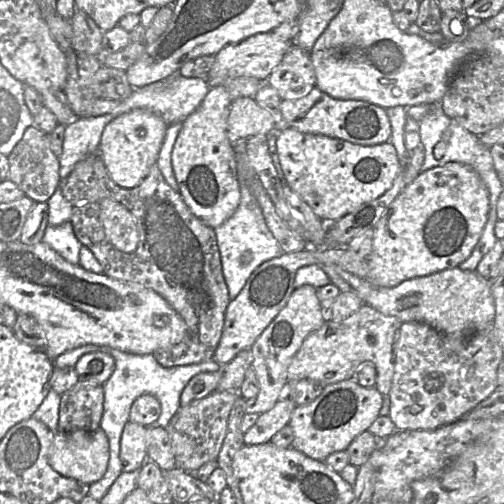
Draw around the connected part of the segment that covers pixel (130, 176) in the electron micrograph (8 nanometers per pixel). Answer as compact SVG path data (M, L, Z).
M144 109L124 113L109 122L101 135L99 155L110 178L120 187L134 188L157 163L168 124L158 115Z

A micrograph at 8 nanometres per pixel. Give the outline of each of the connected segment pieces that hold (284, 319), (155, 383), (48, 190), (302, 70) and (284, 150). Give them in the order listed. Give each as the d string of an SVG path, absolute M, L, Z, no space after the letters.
M311 285L295 288L286 305L264 329L251 347L252 368L259 382L258 394L246 400L245 414L262 414L270 410L284 395L287 385L287 370L293 356L300 349L305 338L319 329L328 319L321 307L317 289Z
M94 344L83 345L60 354L55 359L55 366L57 369L74 367L82 355L91 352L107 353L115 360L115 370L108 381L103 384L104 410L100 421L100 428L103 429L109 440L110 458L108 468L100 480L89 485L88 492L88 495L99 501L123 471L120 460L120 442L124 426L129 421L130 409L135 399L144 394L155 396L161 405L161 414L156 425L166 428L180 408L181 393L190 379L200 373L215 372L221 369L222 366L214 360L210 360L198 364L165 368L157 362L153 354L136 355L110 346Z
M33 126L28 127L20 141L8 155L8 180L14 182L35 203L47 202L60 183L59 159L50 148L49 134Z
M292 43L267 81L281 99L298 99L315 87L315 71L310 53Z
M286 126L277 133L276 149L284 181L323 222L335 222L359 206L384 194L401 170L394 146L388 141L374 146L361 146L323 135L308 134Z

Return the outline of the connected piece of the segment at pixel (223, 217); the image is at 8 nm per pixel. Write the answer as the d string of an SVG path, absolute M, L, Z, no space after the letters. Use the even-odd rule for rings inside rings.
M212 86L201 105L183 121L172 150L178 192L192 213L212 228L229 219L240 202L237 151L227 127L232 101L224 86Z

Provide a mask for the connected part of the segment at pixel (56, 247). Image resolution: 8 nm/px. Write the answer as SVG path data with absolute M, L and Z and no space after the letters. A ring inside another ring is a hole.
M64 222L58 226L48 224L42 241L69 263L79 264L79 251L82 244L76 238L70 222Z

